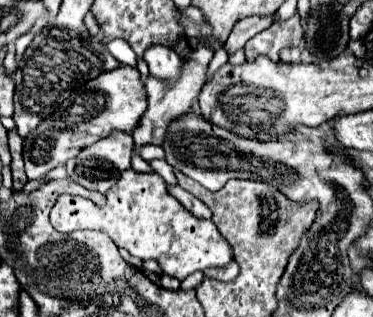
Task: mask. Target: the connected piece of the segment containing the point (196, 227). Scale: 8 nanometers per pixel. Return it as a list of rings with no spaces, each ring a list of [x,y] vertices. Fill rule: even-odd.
[[[131,168],[121,174],[117,184],[107,192],[107,204],[97,208],[93,202],[81,200],[71,202],[69,194],[57,198],[55,210],[67,210],[67,222],[73,230],[99,230],[109,234],[109,238],[125,248],[129,254],[141,260],[157,260],[163,266],[163,272],[179,280],[187,278],[193,272],[203,272],[207,268],[225,268],[233,260],[233,248],[219,234],[217,226],[211,220],[199,220],[187,212],[177,198],[167,190],[167,184],[155,172],[137,174]]]

